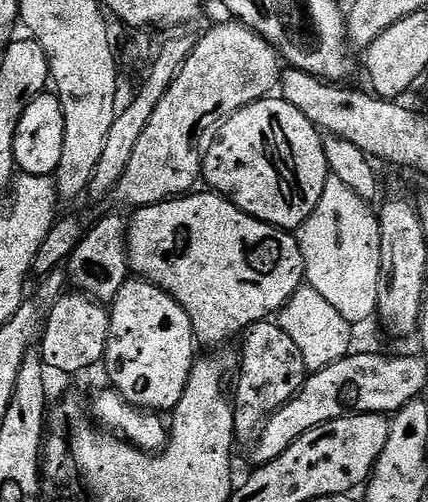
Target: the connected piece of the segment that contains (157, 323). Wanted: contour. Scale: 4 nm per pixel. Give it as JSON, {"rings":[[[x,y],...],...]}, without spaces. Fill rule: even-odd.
{"rings":[[[139,276],[125,282],[116,299],[110,303],[110,313],[110,340],[104,353],[103,365],[108,366],[111,389],[139,409],[153,412],[175,411],[182,400],[182,392],[186,392],[198,358],[198,343],[192,333],[190,316],[186,316],[180,304],[165,290]]]}

